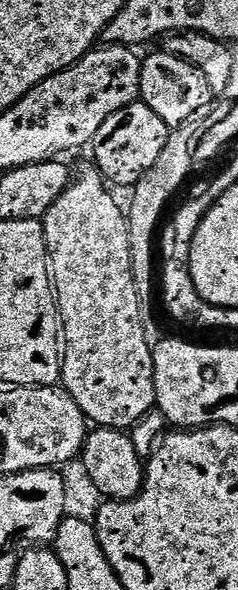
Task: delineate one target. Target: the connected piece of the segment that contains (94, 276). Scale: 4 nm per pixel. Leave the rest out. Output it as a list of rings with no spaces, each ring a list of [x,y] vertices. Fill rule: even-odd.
[[[87,164],[83,171],[78,171],[77,177],[68,186],[67,191],[49,207],[43,215],[43,235],[47,241],[47,257],[51,271],[51,281],[61,319],[61,342],[65,349],[61,354],[61,382],[71,399],[79,405],[81,412],[96,427],[108,430],[121,430],[124,432],[134,428],[144,417],[153,410],[155,406],[155,356],[152,343],[147,343],[147,330],[143,327],[145,316],[139,307],[137,300],[137,288],[133,276],[133,260],[131,259],[131,245],[129,244],[129,228],[127,227],[127,216],[124,207],[115,203],[115,198],[110,194],[108,183],[102,174],[95,169],[94,165]]]

